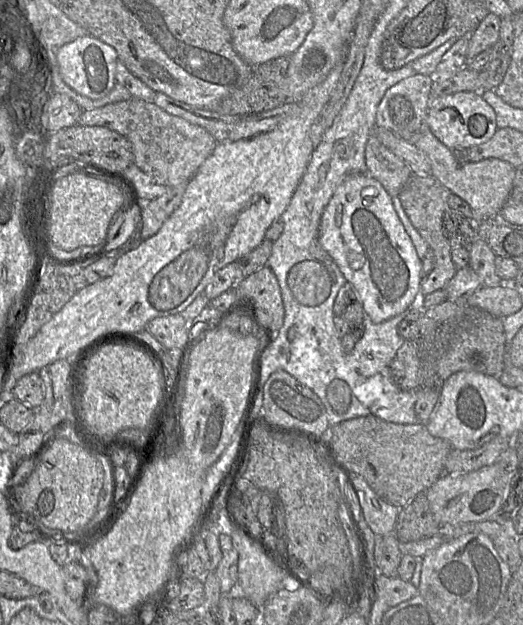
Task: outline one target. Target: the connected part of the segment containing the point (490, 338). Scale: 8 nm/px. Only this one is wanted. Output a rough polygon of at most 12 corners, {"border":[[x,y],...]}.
{"border":[[446,299],[423,310],[419,388],[505,369],[503,318]]}

